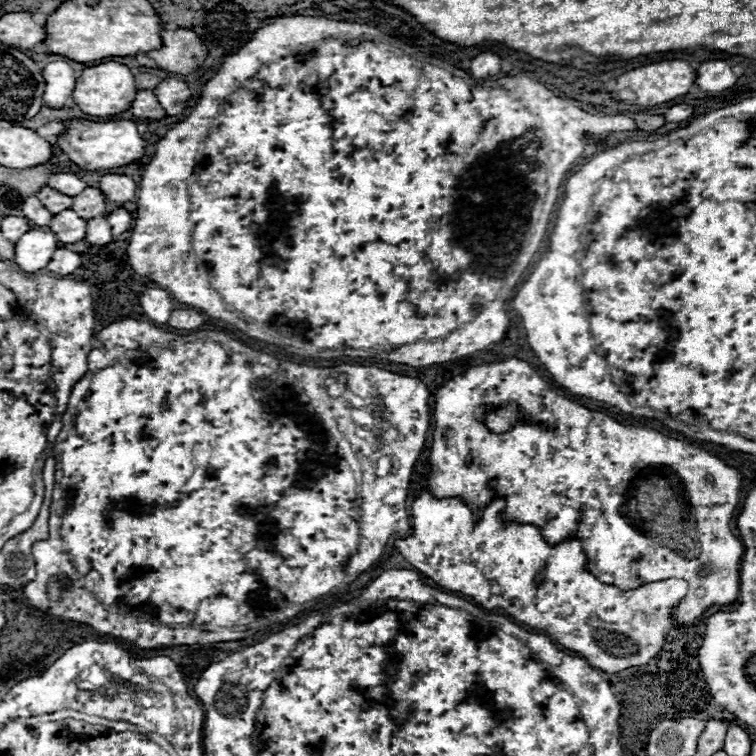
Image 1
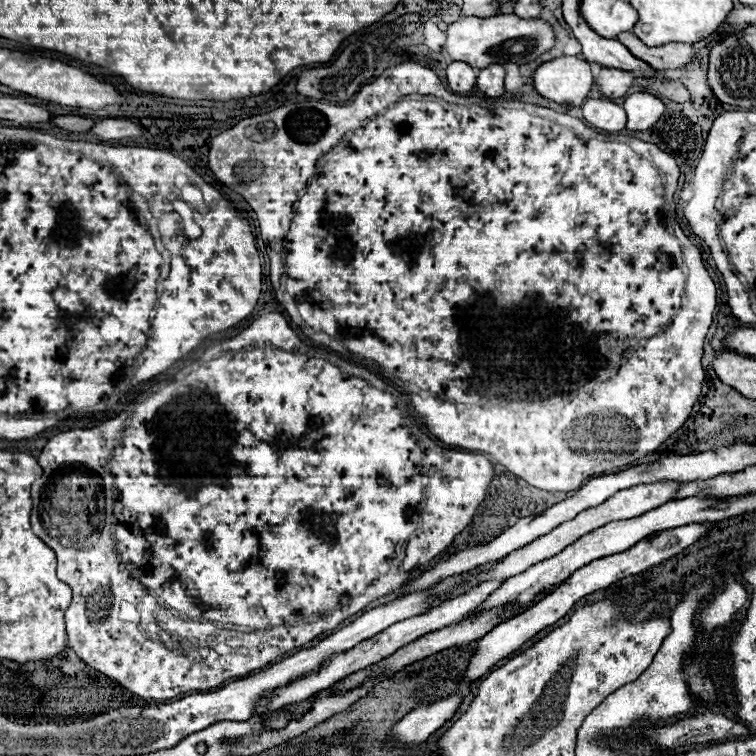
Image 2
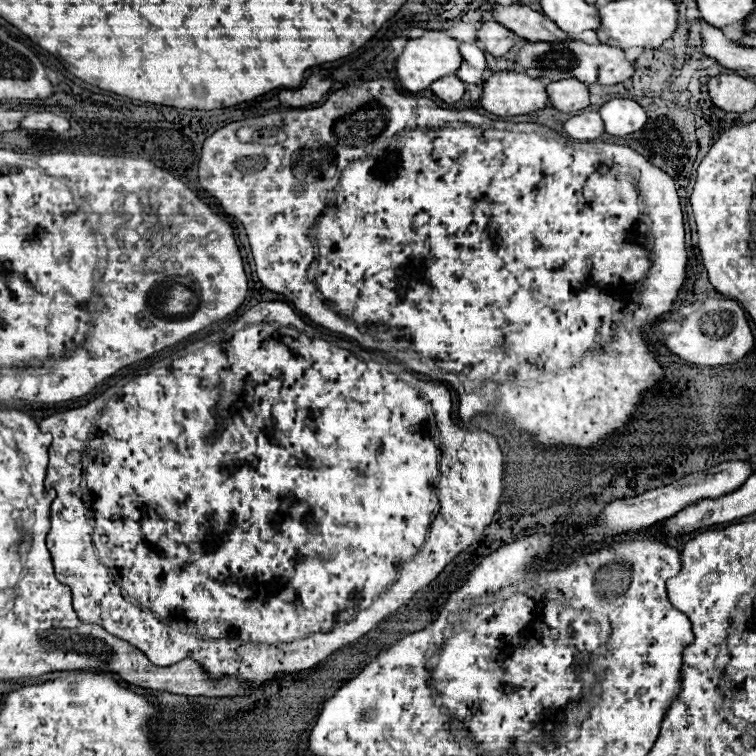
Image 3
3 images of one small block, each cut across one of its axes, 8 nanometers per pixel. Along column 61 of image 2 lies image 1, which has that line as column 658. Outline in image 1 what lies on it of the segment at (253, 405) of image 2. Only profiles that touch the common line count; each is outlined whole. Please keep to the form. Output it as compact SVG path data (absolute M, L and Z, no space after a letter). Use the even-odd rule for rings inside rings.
M510 358L496 364L474 366L438 390L430 464L432 472L428 476L428 486L432 492L438 498L462 496L474 514L488 504L490 490L486 488L486 482L496 476L498 494L508 496L504 518L538 524L550 544L576 534L588 556L588 570L606 584L630 590L644 582L684 578L690 584L690 590L674 614L674 626L694 622L710 606L726 606L738 598L742 542L730 532L730 520L738 506L742 474L700 448L662 436L650 428L622 426L602 412L588 410L562 398L524 360ZM510 400L518 402L532 422L544 420L558 426L558 430L544 432L534 424L518 424L504 434L492 434L478 422L478 418L484 416L486 404L502 404ZM468 454L474 456L472 466L466 466ZM578 516L582 518L580 524L576 522ZM638 554L644 554L644 560L638 566L632 566L630 562Z

